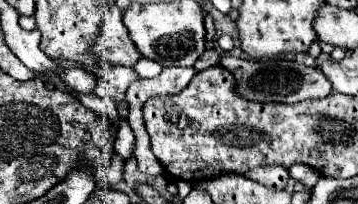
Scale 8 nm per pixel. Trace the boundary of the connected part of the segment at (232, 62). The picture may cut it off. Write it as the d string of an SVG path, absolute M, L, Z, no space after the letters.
M223 55L219 61L235 79L235 91L239 97L255 103L299 103L303 99L319 99L331 93L331 83L319 69L305 67L295 61L269 59L239 59L233 55Z

